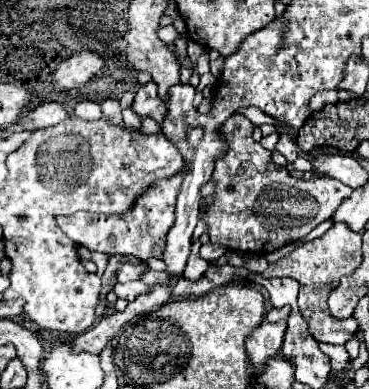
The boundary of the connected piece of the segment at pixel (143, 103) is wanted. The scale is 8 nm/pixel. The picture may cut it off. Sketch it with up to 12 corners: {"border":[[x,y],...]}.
{"border":[[153,81],[135,93],[133,111],[161,123],[165,103]]}

